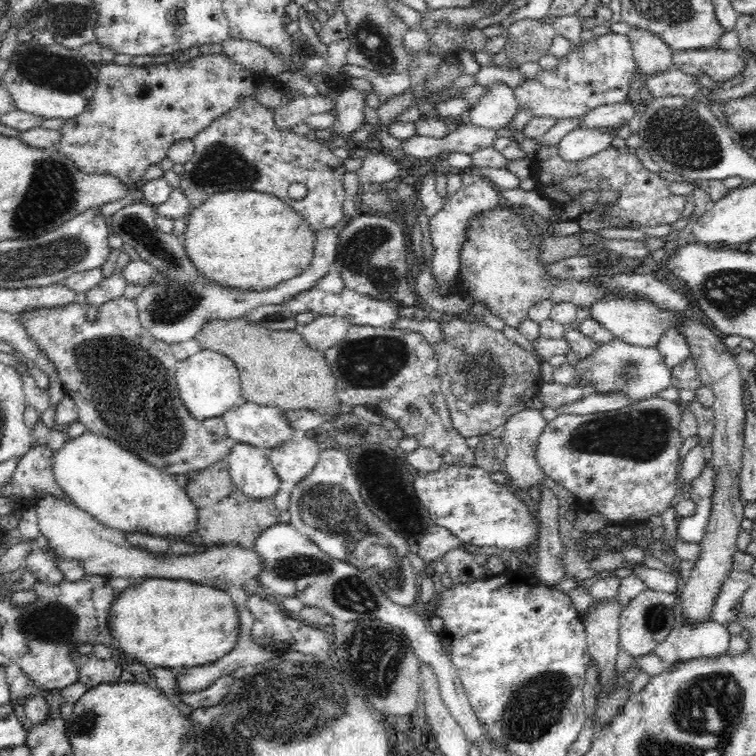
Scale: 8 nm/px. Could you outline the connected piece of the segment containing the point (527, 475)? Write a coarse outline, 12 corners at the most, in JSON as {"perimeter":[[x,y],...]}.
{"perimeter":[[542,411],[509,416],[499,441],[504,472],[520,494],[541,488],[545,472],[535,445],[546,425]]}

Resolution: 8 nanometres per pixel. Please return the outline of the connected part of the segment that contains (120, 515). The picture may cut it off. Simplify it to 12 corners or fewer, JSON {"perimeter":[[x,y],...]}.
{"perimeter":[[86,431],[55,481],[99,524],[184,540],[197,506],[174,476]]}

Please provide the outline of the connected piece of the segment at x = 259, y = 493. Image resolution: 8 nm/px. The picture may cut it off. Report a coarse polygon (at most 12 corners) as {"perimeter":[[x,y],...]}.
{"perimeter":[[235,443],[227,456],[234,485],[270,498],[281,480],[263,448]]}

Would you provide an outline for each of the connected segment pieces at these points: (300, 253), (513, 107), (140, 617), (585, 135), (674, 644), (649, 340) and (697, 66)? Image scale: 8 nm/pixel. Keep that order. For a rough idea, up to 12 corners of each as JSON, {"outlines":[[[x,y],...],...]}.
{"outlines":[[[217,192],[187,215],[188,259],[218,285],[300,276],[318,230],[274,194]],[[496,81],[468,110],[466,119],[499,129],[514,118],[514,89]],[[152,577],[116,595],[123,654],[177,670],[239,635],[226,591]],[[577,127],[556,147],[568,162],[610,147],[614,131]],[[712,620],[668,634],[655,653],[667,664],[720,656],[731,637]],[[607,295],[590,319],[628,344],[654,346],[680,318],[642,296]],[[734,50],[673,54],[672,67],[715,82],[732,80],[746,61]]]}

